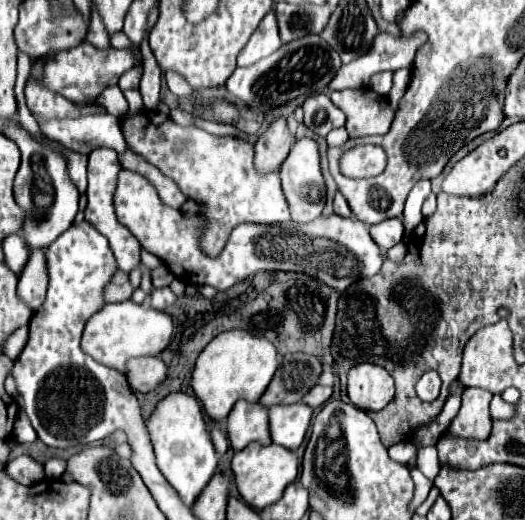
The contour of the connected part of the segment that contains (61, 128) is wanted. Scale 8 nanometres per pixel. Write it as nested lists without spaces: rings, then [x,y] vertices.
[[[105,112],[63,120],[47,120],[43,116],[35,116],[35,120],[39,122],[39,128],[47,138],[63,142],[65,148],[85,156],[101,146],[117,146],[118,154],[127,150],[119,120]]]

